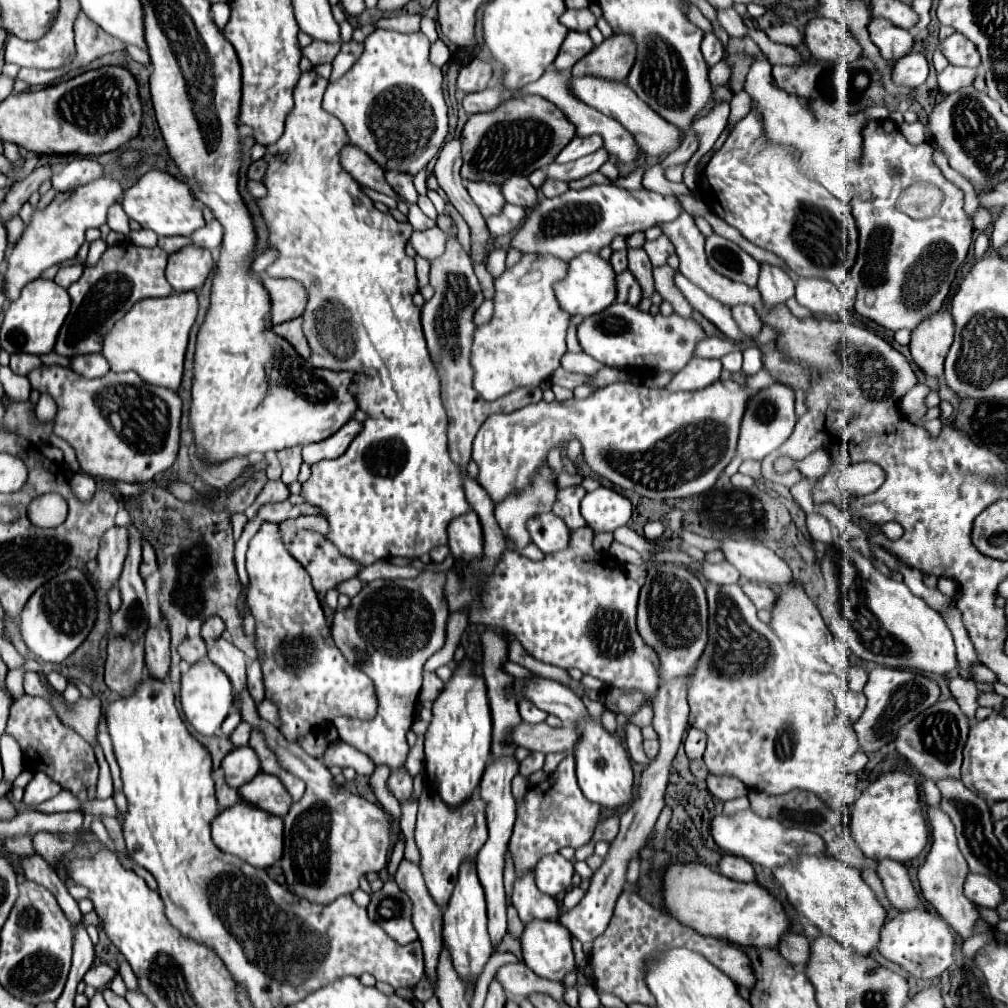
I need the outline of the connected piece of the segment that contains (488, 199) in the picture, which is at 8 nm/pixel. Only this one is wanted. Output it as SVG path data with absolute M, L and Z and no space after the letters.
M465 181L465 187L471 195L471 199L475 201L475 205L479 207L481 215L493 217L497 215L497 211L503 209L505 199L501 195L501 187L495 183L475 183L475 181Z

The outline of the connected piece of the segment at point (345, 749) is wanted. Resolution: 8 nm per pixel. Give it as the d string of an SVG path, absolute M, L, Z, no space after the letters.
M339 743L335 747L329 747L323 753L321 761L327 767L331 767L331 765L351 767L351 769L357 771L357 775L365 775L365 777L373 775L373 771L375 771L375 763L371 761L371 757L365 755L365 753L361 753L361 751L357 751L355 747L349 747L347 743Z

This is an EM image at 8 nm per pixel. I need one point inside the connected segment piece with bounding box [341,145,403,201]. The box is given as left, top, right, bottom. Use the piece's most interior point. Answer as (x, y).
(364, 170)

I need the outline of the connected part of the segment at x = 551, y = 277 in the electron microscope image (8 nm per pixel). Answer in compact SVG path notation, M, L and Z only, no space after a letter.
M527 253L515 267L495 279L495 315L491 323L477 327L473 341L473 385L483 399L493 401L509 391L525 385L541 385L549 377L567 351L565 333L569 313L565 313L555 297L553 285L567 275L567 263L553 255Z

